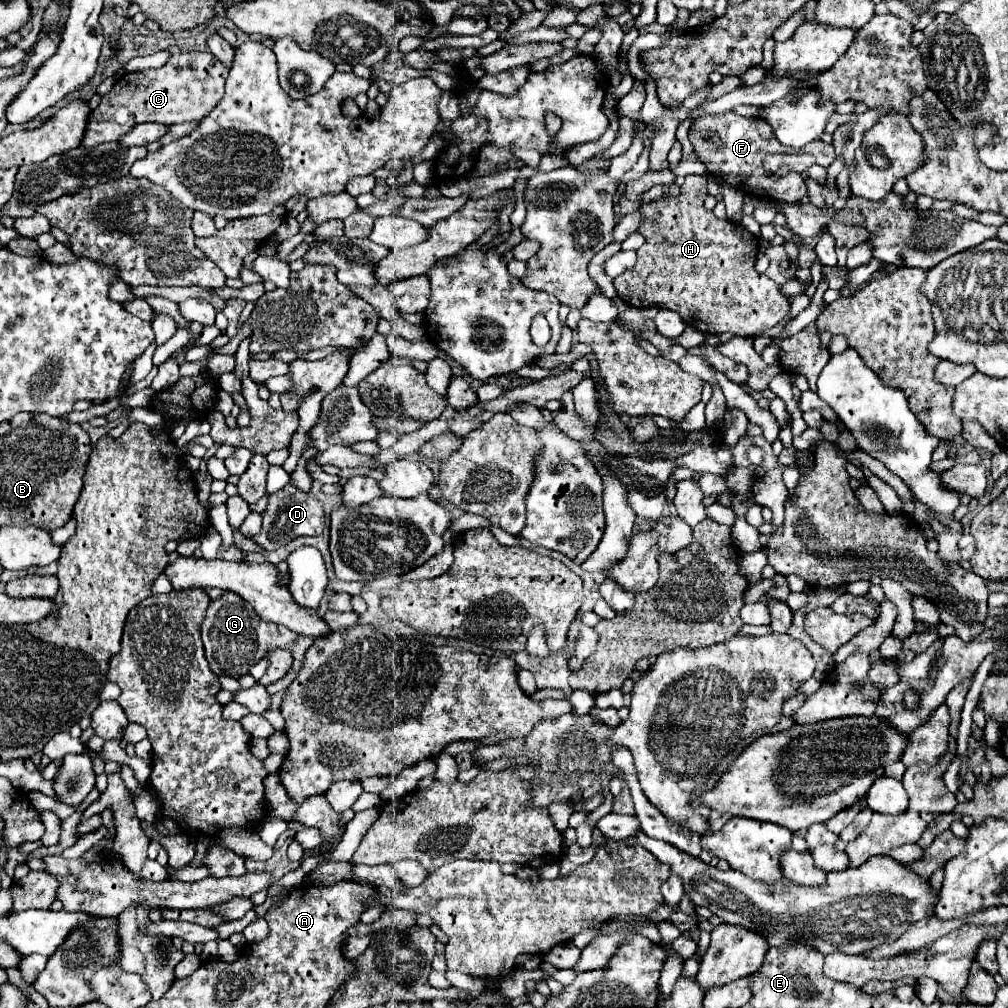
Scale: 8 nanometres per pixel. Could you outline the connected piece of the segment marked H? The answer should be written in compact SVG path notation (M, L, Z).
M689 174L685 176L685 182L681 186L681 192L679 196L665 196L661 200L655 200L655 202L647 202L641 206L641 226L639 226L639 234L645 238L645 244L637 250L637 264L623 272L621 276L615 278L615 288L617 288L617 294L621 300L625 300L629 306L633 308L649 308L649 306L661 306L661 308L669 308L673 312L677 312L687 326L703 332L703 334L723 334L723 332L731 332L731 334L739 334L739 336L755 336L755 334L763 334L767 330L771 330L779 320L783 320L783 316L789 312L789 302L783 298L783 294L779 292L777 284L767 278L765 274L757 274L753 264L755 264L755 258L757 258L757 252L759 252L759 238L753 236L751 232L747 232L741 224L735 224L731 220L721 220L717 218L713 212L705 210L703 206L703 200L705 200L705 194L707 194L707 178L705 176L695 176L695 174Z

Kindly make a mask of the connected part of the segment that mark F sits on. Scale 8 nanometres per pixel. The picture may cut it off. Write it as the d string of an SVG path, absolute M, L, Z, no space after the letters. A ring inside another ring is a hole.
M735 112L719 118L701 118L693 122L689 140L695 148L697 158L705 164L707 172L733 188L741 188L743 194L775 202L799 202L807 194L805 178L801 174L789 174L777 180L765 174L763 158L767 154L773 154L775 150L783 152L783 144L779 144L771 126L767 126L767 122L763 122L761 118L745 118ZM711 136L717 136L721 144L713 144Z

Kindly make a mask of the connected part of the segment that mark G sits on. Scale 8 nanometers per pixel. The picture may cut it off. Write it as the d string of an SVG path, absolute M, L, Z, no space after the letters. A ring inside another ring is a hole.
M223 592L221 598L217 598L209 604L207 616L205 616L203 626L201 626L201 638L203 638L205 658L207 658L211 670L217 676L225 674L225 676L231 676L231 678L239 678L239 676L247 674L249 668L253 664L257 664L265 656L267 650L277 648L277 646L289 648L293 654L299 654L299 656L295 656L295 662L293 662L289 672L277 682L266 687L270 695L289 687L297 675L297 670L301 668L301 660L303 660L307 648L313 644L313 638L299 636L285 626L279 626L279 624L273 624L273 622L267 622L267 620L259 618L255 614L255 610L251 608L251 604L245 602L243 598L239 598L233 592Z

